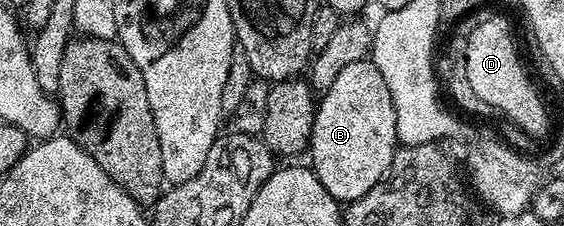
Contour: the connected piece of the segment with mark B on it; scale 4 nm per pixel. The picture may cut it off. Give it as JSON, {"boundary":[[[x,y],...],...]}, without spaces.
{"boundary":[[[367,57],[345,65],[318,100],[309,144],[309,166],[336,201],[343,205],[351,203],[365,197],[373,185],[387,176],[397,150],[396,129],[393,97],[389,97],[389,85],[385,85],[381,69]]]}

